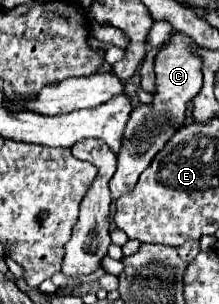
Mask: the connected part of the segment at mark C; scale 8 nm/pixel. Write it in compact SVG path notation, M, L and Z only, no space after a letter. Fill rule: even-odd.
M175 32L169 36L169 42L163 44L155 56L155 74L157 74L157 90L153 104L143 104L131 112L131 118L123 132L123 148L117 156L117 172L109 180L111 198L117 200L121 194L129 194L139 174L151 164L151 158L165 146L165 142L175 134L177 128L183 126L183 118L187 112L187 102L199 94L203 84L201 66L203 60L197 54L199 46L193 38L183 32Z

